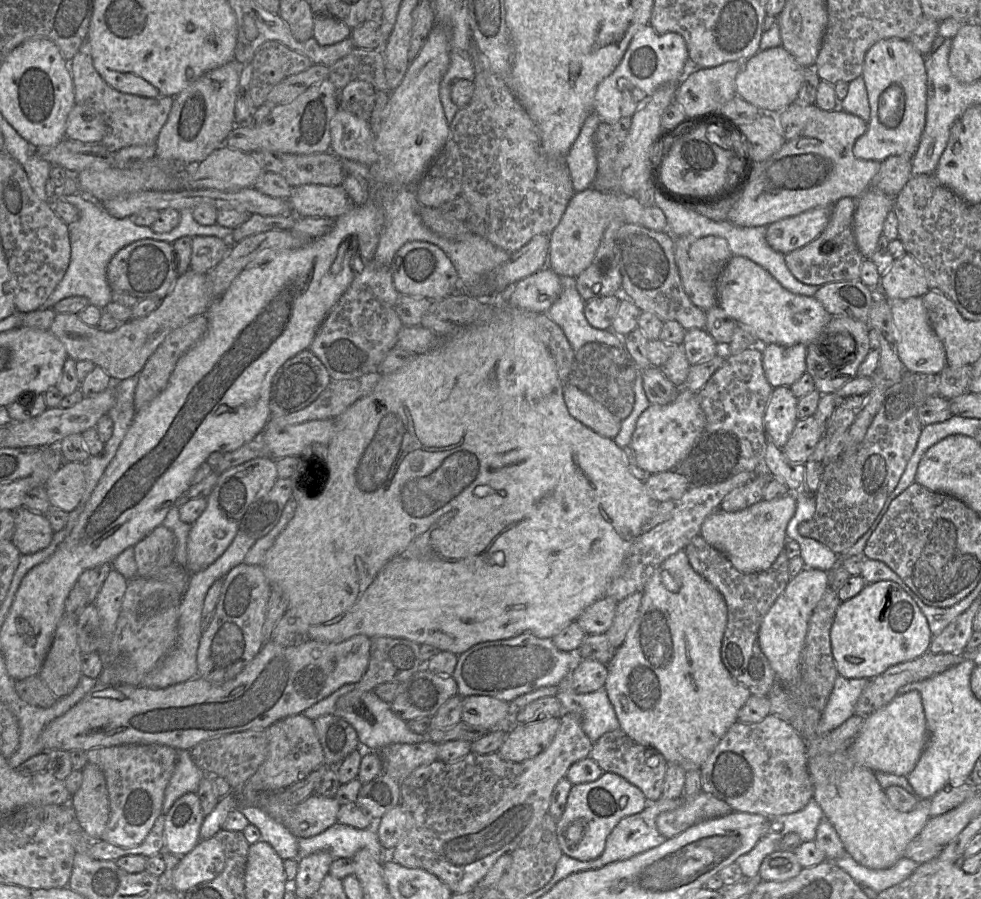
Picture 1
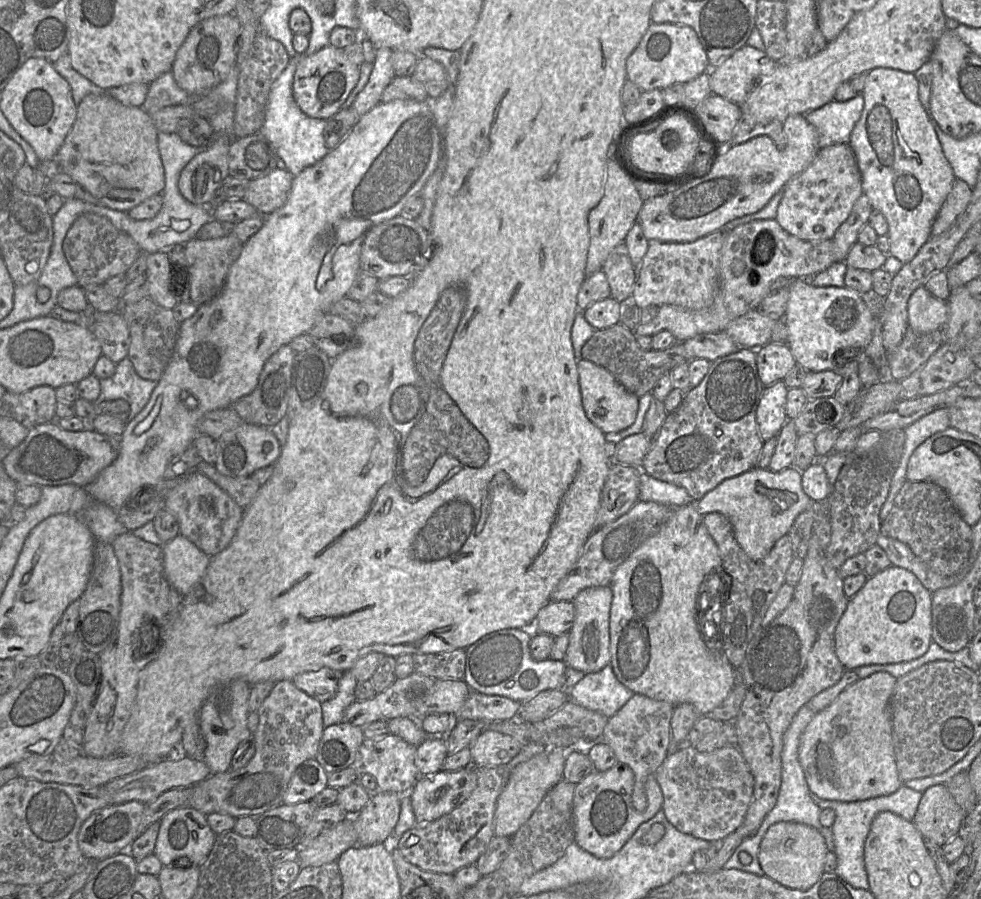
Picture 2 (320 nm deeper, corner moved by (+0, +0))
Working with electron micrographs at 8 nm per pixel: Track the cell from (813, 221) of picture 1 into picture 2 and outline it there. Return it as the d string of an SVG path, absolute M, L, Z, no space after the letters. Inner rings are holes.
M829 145L821 148L813 162L785 185L776 220L784 230L799 239L832 239L862 194L861 172L850 145Z

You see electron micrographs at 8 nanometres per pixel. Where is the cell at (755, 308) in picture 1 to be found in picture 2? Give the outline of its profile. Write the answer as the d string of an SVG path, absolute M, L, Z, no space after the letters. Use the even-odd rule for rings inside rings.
M797 278L790 289L790 296L783 321L789 331L788 346L797 362L807 372L830 370L843 378L852 373L858 373L858 363L854 359L869 345L876 327L876 318L866 305L862 294L845 287L817 287L811 283L811 278Z

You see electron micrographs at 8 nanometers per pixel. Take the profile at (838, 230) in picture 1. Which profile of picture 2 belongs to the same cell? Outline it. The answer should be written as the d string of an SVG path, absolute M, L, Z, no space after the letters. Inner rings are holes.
M776 219L748 222L725 235L719 264L718 293L710 307L695 311L676 305L663 305L650 322L640 323L634 333L652 337L667 330L675 337L676 342L683 342L698 334L725 331L732 321L758 309L777 279L813 278L834 263L833 238L822 241L802 240L784 230Z

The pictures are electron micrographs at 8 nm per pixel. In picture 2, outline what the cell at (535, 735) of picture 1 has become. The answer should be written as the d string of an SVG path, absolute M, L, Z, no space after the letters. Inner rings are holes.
M485 729L470 746L471 762L473 766L505 766L522 747L522 743L510 735Z

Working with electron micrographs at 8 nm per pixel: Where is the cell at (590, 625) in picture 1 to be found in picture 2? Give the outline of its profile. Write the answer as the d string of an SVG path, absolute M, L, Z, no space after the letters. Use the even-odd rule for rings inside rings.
M550 601L538 612L531 626L537 633L555 637L566 634L573 627L575 607L573 601Z

